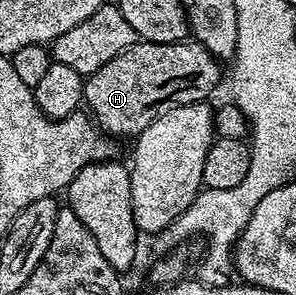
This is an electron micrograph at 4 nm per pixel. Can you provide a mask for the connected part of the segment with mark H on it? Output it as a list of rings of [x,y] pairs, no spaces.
[[[137,40],[125,52],[113,56],[109,64],[86,75],[83,100],[100,130],[111,136],[137,136],[167,107],[202,103],[202,98],[213,93],[219,82],[219,66],[216,58],[194,40],[173,44]]]

